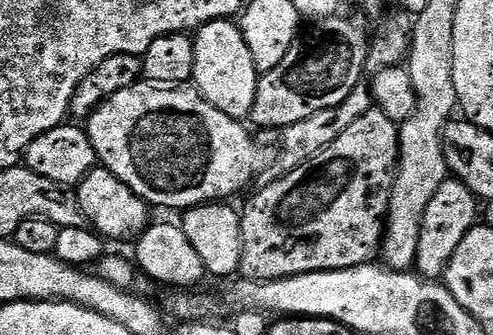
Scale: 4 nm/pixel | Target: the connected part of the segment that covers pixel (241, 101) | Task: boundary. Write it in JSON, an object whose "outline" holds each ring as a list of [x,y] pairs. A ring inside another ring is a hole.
{"outline":[[[223,18],[213,20],[197,29],[194,41],[194,75],[193,87],[216,110],[231,116],[233,120],[245,121],[252,110],[252,102],[256,102],[256,90],[258,89],[259,72],[252,62],[252,54],[248,51],[248,42],[244,42],[244,34],[241,27],[233,19]]]}

